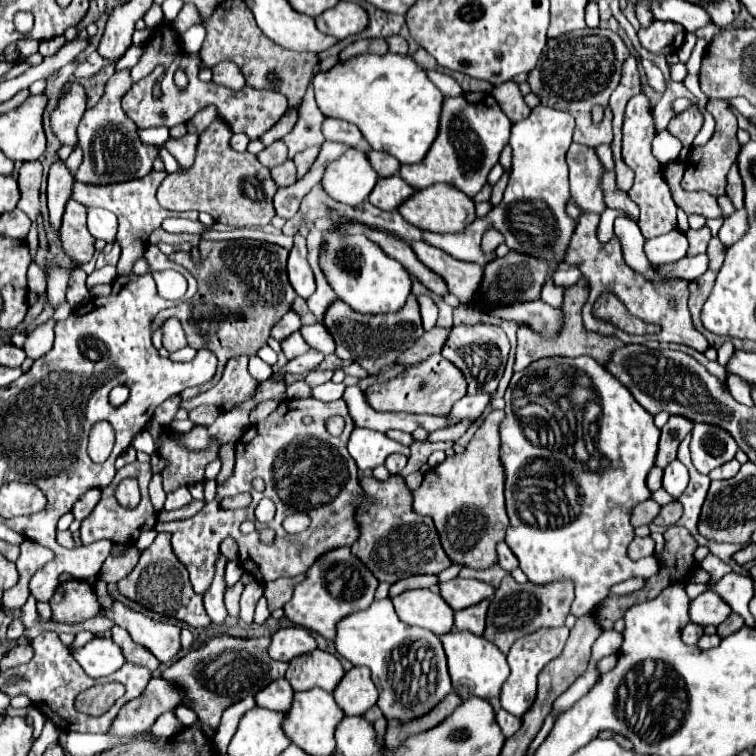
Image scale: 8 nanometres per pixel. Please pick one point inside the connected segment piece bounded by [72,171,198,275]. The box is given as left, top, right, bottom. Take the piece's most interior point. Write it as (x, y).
(134, 203)

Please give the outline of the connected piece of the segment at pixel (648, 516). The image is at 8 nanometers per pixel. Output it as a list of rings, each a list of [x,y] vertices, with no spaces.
[[[646,499],[646,501],[638,503],[638,505],[632,509],[632,519],[630,519],[630,523],[632,523],[634,527],[650,525],[652,519],[658,515],[658,511],[660,511],[660,505],[658,505],[656,501],[652,501],[652,499]]]

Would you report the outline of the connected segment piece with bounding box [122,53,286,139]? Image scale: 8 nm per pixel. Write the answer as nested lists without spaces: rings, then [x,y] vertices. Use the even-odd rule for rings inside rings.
[[[186,53],[178,59],[174,59],[174,63],[168,69],[156,67],[146,79],[142,79],[142,83],[134,83],[130,87],[130,91],[122,97],[124,113],[136,125],[178,125],[178,123],[188,123],[198,111],[202,111],[208,105],[214,105],[220,119],[230,127],[232,133],[246,133],[250,139],[258,139],[272,125],[276,125],[278,119],[286,113],[286,101],[276,91],[252,89],[249,86],[242,87],[240,91],[234,91],[234,89],[216,85],[216,83],[202,83],[198,79],[198,65],[200,65],[200,57]],[[178,69],[186,71],[186,75],[190,79],[186,91],[178,91],[176,85],[174,85],[172,77]],[[158,77],[162,77],[162,93],[164,95],[160,99],[154,99],[152,97],[152,87],[154,87],[154,81]]]

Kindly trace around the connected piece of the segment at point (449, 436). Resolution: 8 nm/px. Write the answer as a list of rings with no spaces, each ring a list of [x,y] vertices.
[[[464,419],[464,421],[456,423],[454,427],[432,431],[430,437],[428,437],[428,441],[458,441],[470,429],[470,425],[472,425],[472,421],[470,419]]]

